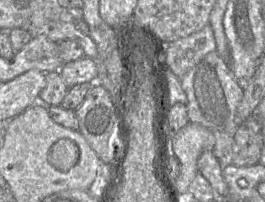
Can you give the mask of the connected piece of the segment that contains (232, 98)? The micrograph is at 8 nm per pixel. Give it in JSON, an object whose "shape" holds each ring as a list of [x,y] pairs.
{"shape":[[[217,50],[205,55],[180,80],[187,96],[189,122],[199,124],[214,134],[215,145],[212,152],[223,169],[232,164],[232,146],[239,127],[236,123],[237,109],[243,97],[242,85]]]}

